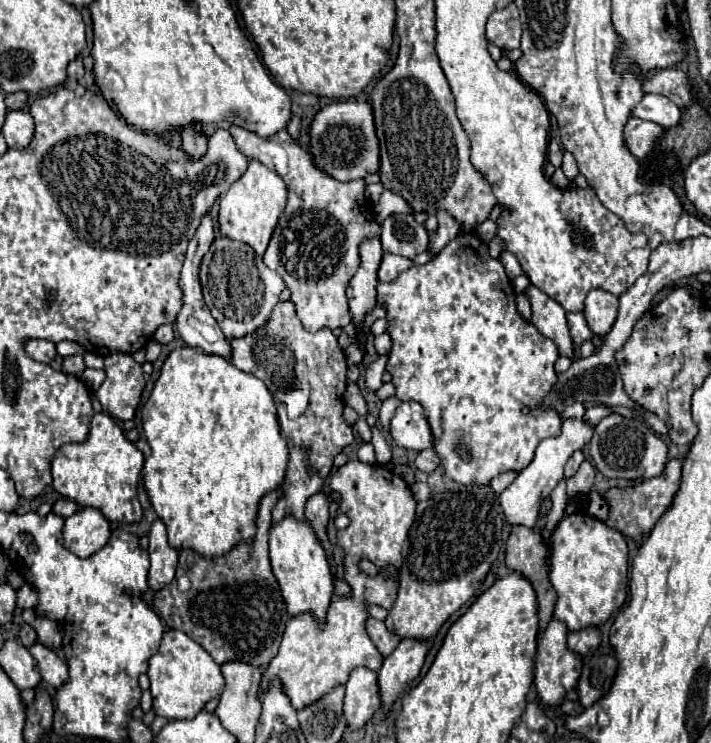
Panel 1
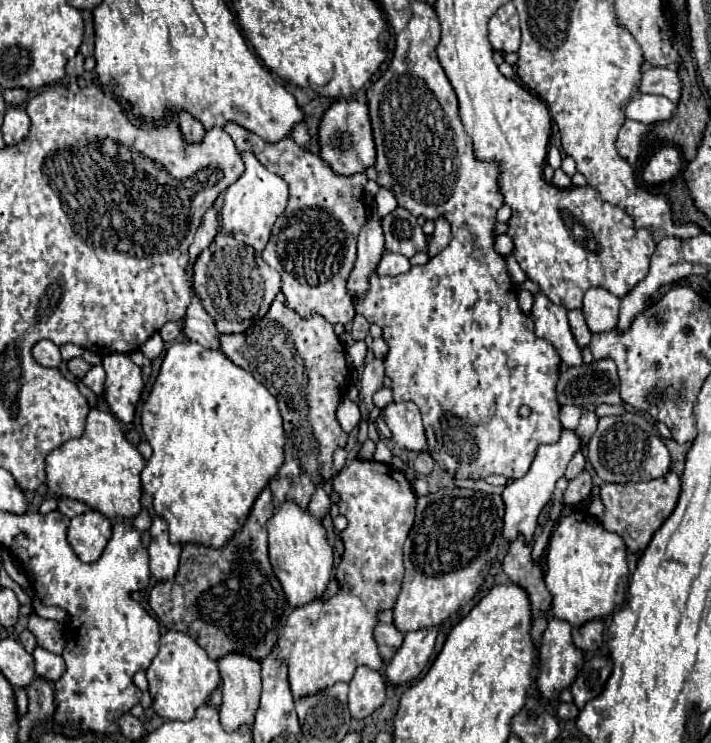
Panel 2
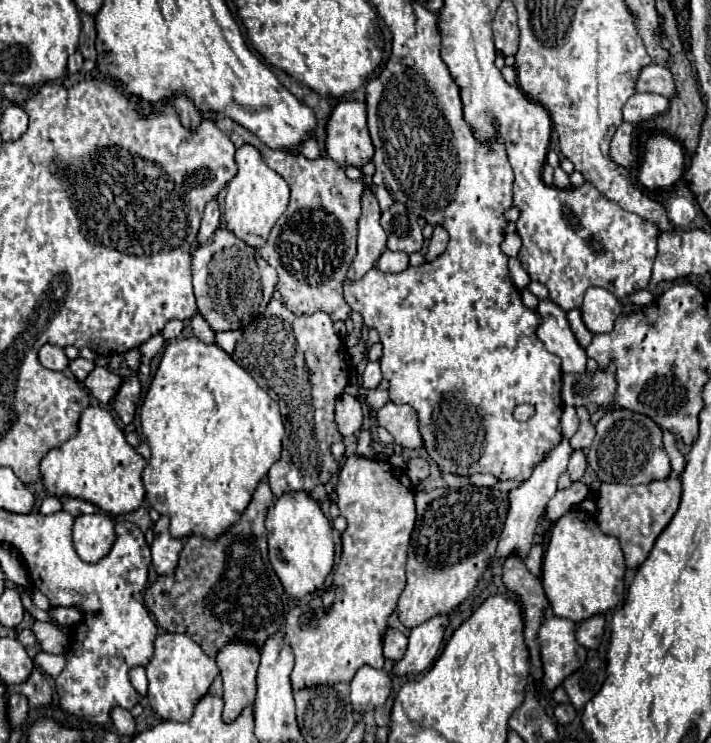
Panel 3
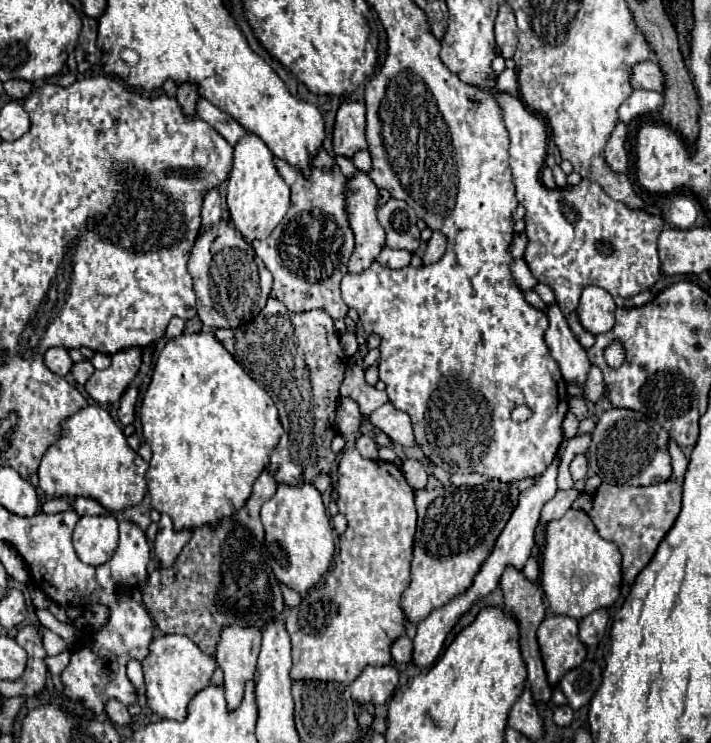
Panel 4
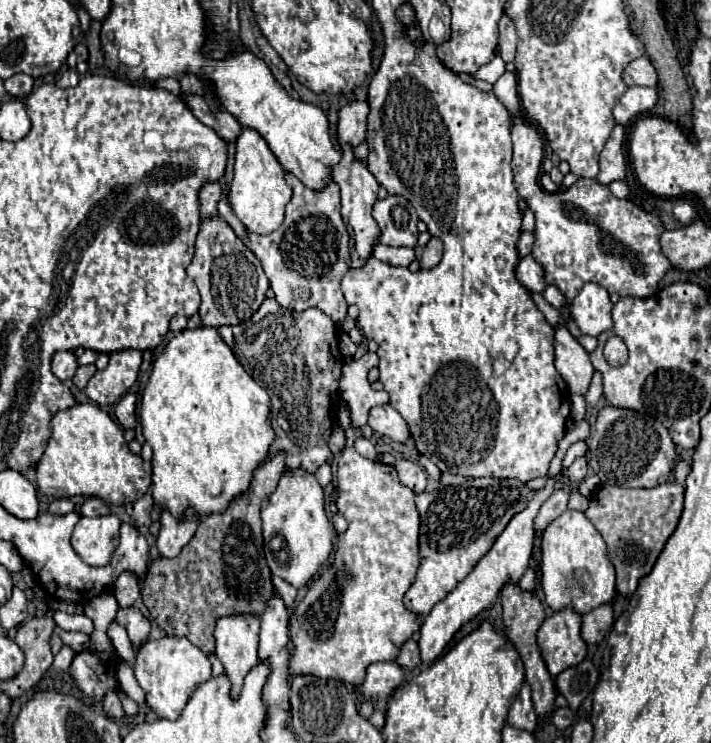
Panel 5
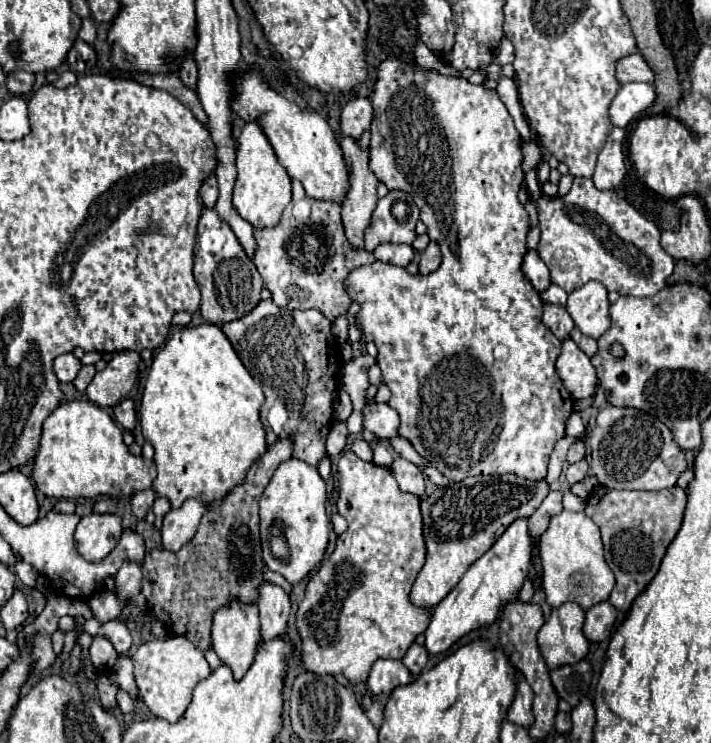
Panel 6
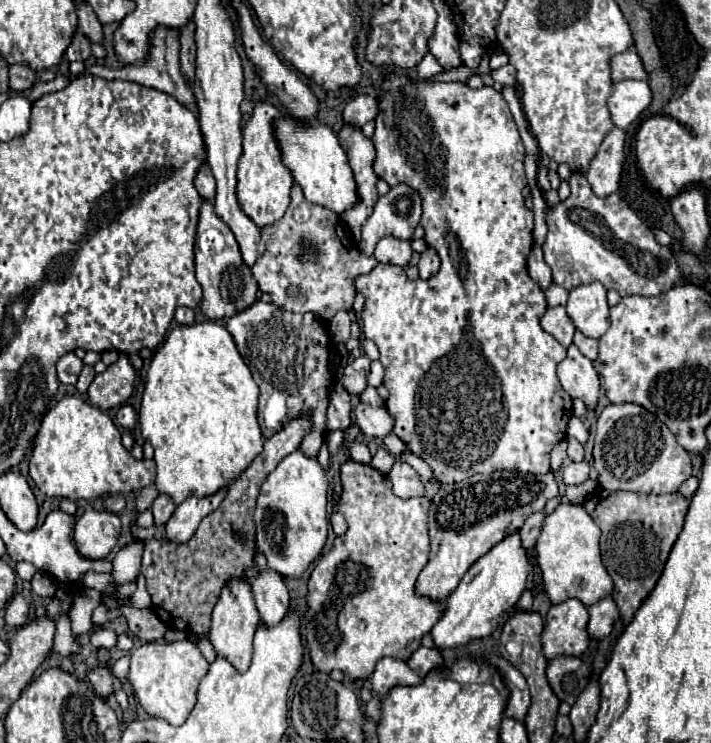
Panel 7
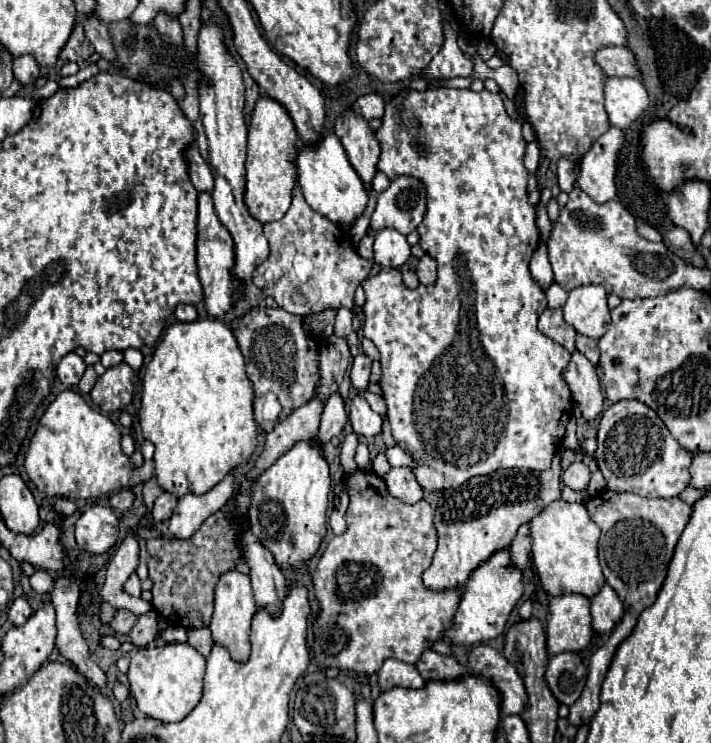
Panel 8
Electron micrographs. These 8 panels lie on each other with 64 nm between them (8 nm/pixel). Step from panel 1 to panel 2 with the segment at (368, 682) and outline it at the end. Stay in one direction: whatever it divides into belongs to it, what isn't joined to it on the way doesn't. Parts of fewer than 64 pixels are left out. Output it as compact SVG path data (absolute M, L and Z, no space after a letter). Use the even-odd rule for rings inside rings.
M358 666L348 692L348 710L354 720L364 720L374 710L384 704L386 698L386 680L380 672L366 666Z

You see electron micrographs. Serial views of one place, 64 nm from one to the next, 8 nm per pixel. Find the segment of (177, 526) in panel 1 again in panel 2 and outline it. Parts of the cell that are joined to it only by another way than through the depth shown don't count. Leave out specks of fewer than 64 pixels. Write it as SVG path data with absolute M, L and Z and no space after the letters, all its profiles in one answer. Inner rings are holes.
M176 342L168 348L160 374L152 386L152 392L142 406L142 430L144 430L148 444L152 446L152 456L148 458L144 470L142 470L142 486L144 486L146 494L152 498L154 512L168 522L170 542L180 544L180 546L194 542L194 544L210 546L210 548L224 548L228 544L228 540L232 540L232 536L242 530L256 496L278 476L278 470L284 464L284 430L282 430L282 418L280 418L276 398L250 372L242 370L232 360L228 360L222 350L220 352L206 350L200 344L192 344L192 342Z

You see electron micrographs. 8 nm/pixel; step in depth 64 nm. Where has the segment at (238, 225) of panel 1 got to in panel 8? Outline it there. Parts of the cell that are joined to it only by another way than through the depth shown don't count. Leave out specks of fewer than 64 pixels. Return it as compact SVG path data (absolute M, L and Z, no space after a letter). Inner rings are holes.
M262 96L252 112L250 128L248 128L248 144L246 144L246 188L244 202L248 212L260 222L280 220L290 208L292 188L296 184L296 168L294 158L298 152L298 136L288 112L284 112L282 104L276 100Z

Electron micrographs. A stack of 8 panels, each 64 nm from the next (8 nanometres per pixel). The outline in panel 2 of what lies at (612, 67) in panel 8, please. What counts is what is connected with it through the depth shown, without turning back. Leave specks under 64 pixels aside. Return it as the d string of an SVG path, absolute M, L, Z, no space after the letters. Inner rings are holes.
M648 68L642 74L640 92L646 94L662 94L672 102L680 100L680 76L672 68Z

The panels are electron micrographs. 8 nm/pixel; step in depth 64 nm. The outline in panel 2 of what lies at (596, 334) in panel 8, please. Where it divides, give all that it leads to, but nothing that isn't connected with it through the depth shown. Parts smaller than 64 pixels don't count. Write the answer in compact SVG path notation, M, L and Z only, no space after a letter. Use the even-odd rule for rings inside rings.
M590 288L584 296L584 316L592 332L612 332L618 322L620 298L604 288Z

